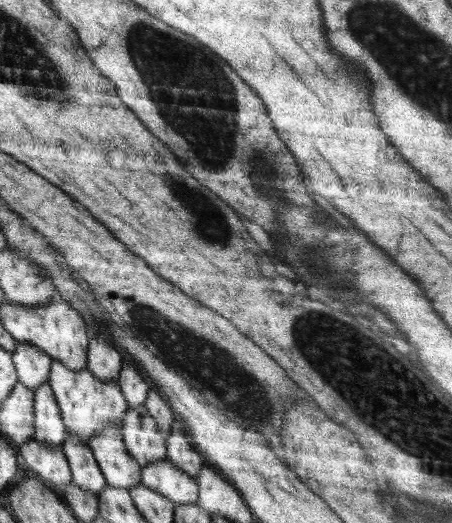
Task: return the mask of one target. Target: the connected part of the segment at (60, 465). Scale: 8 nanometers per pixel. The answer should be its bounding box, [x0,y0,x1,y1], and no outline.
[19,437,71,491]

